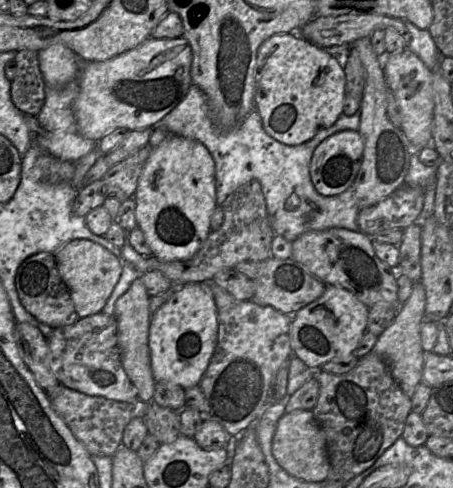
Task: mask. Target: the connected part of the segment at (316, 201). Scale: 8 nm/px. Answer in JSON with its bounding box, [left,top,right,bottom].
[154,83,360,242]

